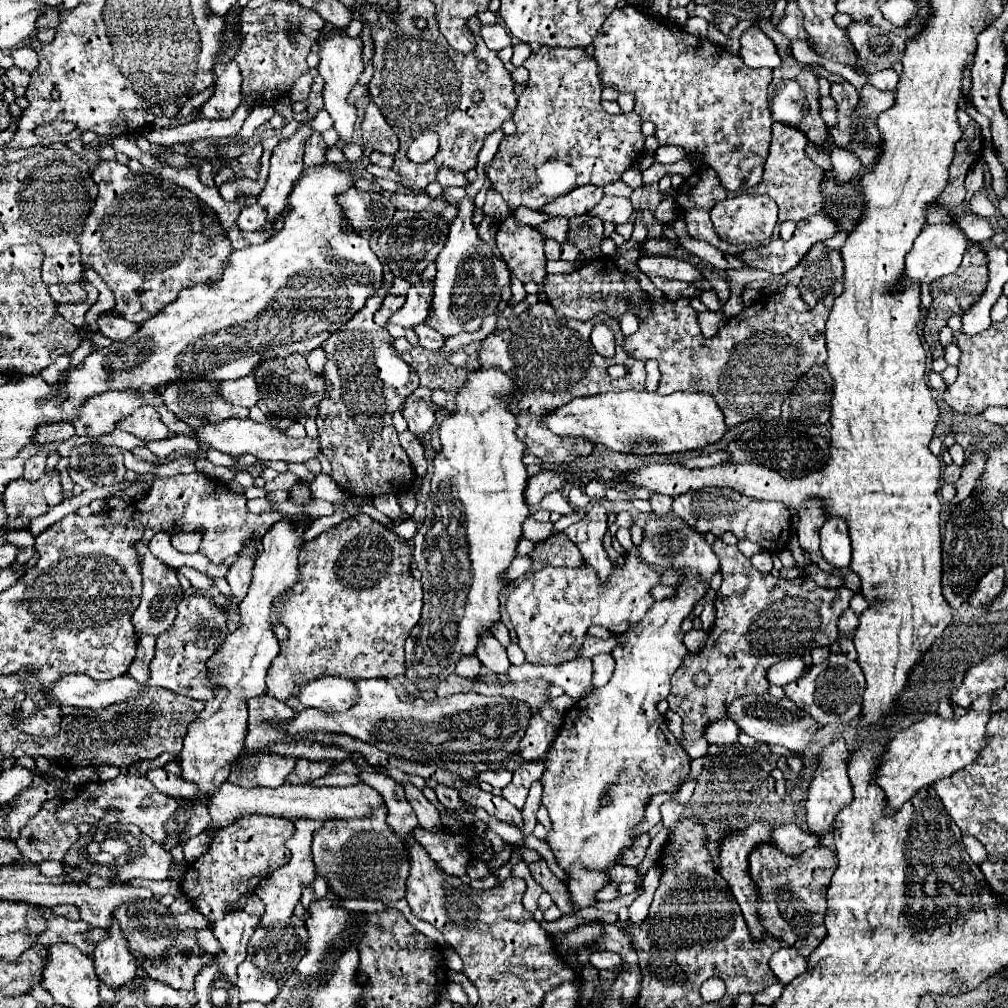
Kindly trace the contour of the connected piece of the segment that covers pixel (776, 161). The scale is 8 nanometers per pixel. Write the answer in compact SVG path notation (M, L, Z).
M773 123L773 137L771 137L771 147L769 155L765 161L765 173L763 181L755 187L755 193L767 193L771 199L775 199L778 208L778 225L784 221L801 221L811 215L815 215L823 207L823 197L821 197L821 183L823 183L823 169L815 165L807 153L807 135L803 131L783 125L783 123Z

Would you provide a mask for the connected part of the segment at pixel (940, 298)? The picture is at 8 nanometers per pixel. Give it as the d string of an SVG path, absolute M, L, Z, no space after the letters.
M971 243L971 247L967 247L967 251L965 251L965 257L961 261L959 271L955 271L951 275L931 283L933 303L931 303L931 307L927 311L927 317L925 317L923 337L925 337L927 345L931 347L933 359L943 357L943 347L939 343L939 331L947 325L949 317L951 315L963 315L975 301L979 301L979 297L985 291L985 287L987 287L987 257L985 257L985 251L977 243Z

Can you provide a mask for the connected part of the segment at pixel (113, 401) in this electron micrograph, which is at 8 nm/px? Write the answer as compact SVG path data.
M107 391L87 399L73 425L77 435L99 437L111 433L119 419L131 415L141 405L163 405L163 397L157 391Z

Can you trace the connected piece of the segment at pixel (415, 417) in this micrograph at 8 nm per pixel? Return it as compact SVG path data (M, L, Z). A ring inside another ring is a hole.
M423 399L407 401L405 407L403 407L403 417L409 425L409 431L419 441L429 441L431 439L431 427L435 423L435 413Z

